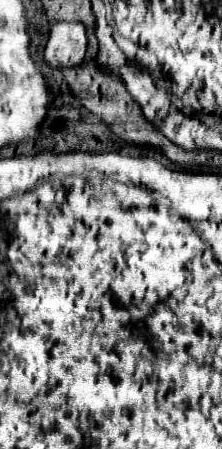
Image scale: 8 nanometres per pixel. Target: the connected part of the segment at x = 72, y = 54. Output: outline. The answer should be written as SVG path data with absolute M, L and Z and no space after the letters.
M56 22L50 30L44 62L50 68L72 68L78 66L86 52L86 28L80 22Z

